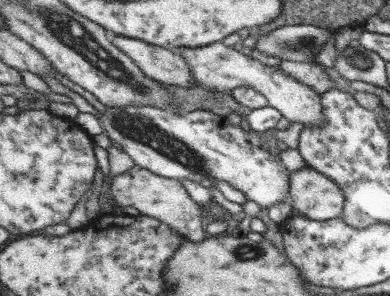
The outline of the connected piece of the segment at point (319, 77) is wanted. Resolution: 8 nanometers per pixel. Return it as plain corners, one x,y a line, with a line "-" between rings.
281,60
277,65
285,74
295,78
297,81
311,87
318,94
336,88
336,83
330,81
328,75
320,67
309,62
297,62

